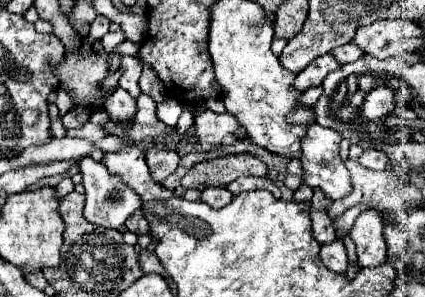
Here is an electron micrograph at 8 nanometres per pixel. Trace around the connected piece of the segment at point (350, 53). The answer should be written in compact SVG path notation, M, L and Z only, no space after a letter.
M347 43L347 45L341 45L341 47L337 47L335 51L331 51L331 55L335 55L335 59L337 59L339 63L347 63L347 61L359 59L363 53L359 51L359 47L353 47L353 43Z

